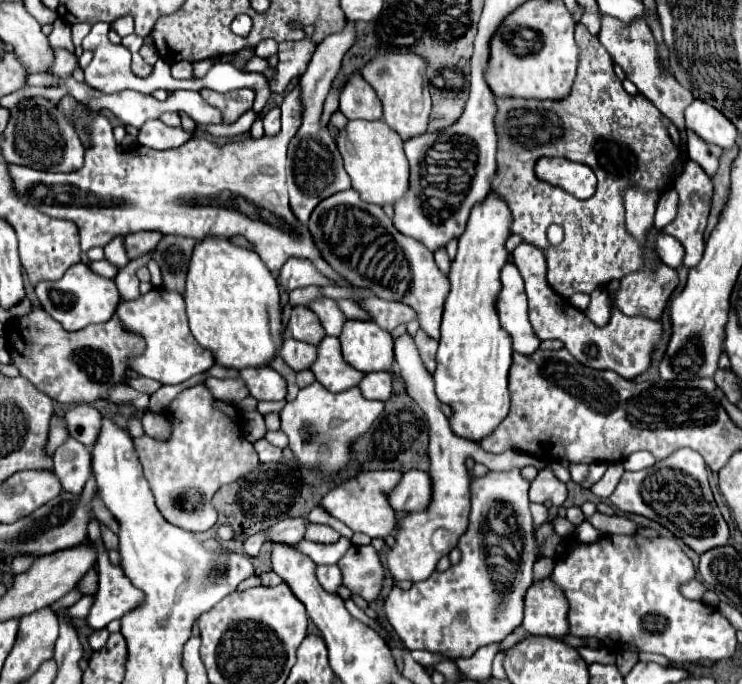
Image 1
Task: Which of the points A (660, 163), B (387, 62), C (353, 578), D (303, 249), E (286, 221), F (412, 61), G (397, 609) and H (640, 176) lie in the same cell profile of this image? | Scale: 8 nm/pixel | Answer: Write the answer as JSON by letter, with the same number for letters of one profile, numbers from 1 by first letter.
{"A":1,"B":2,"C":3,"D":4,"E":4,"F":2,"G":5,"H":1}

